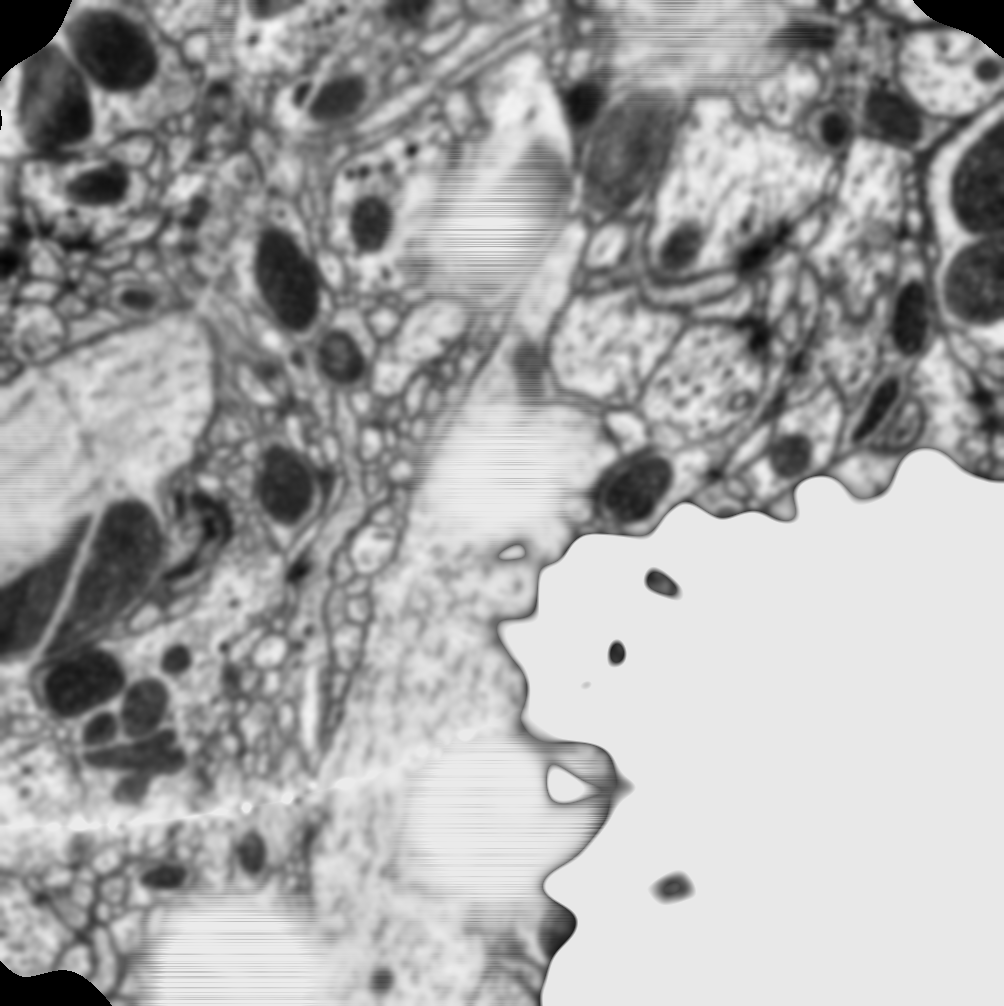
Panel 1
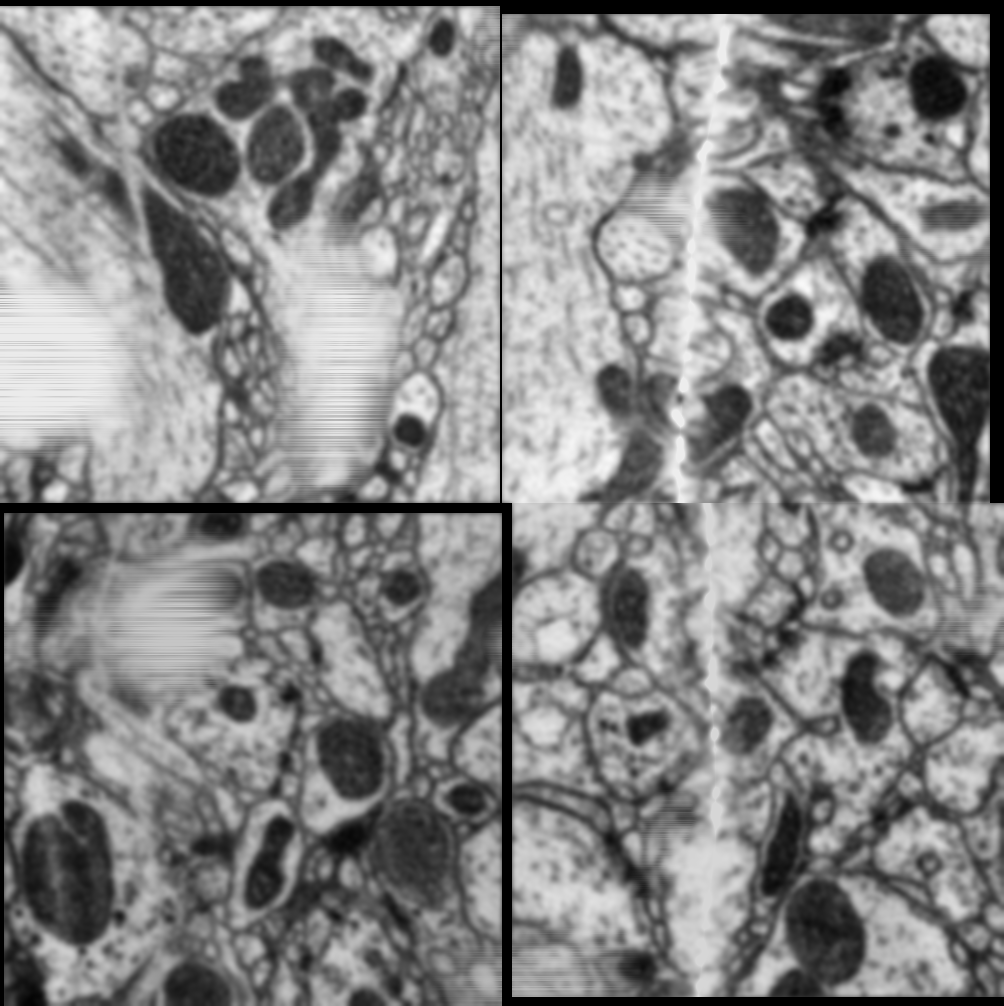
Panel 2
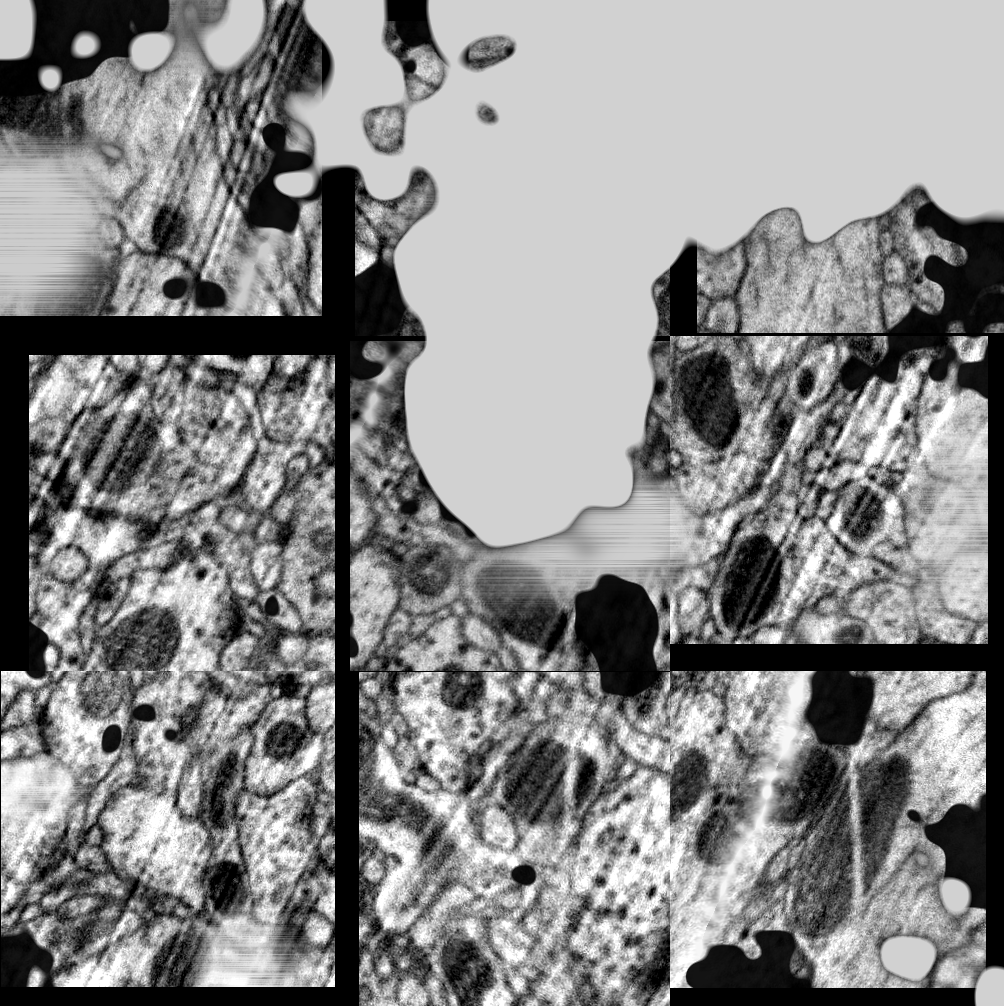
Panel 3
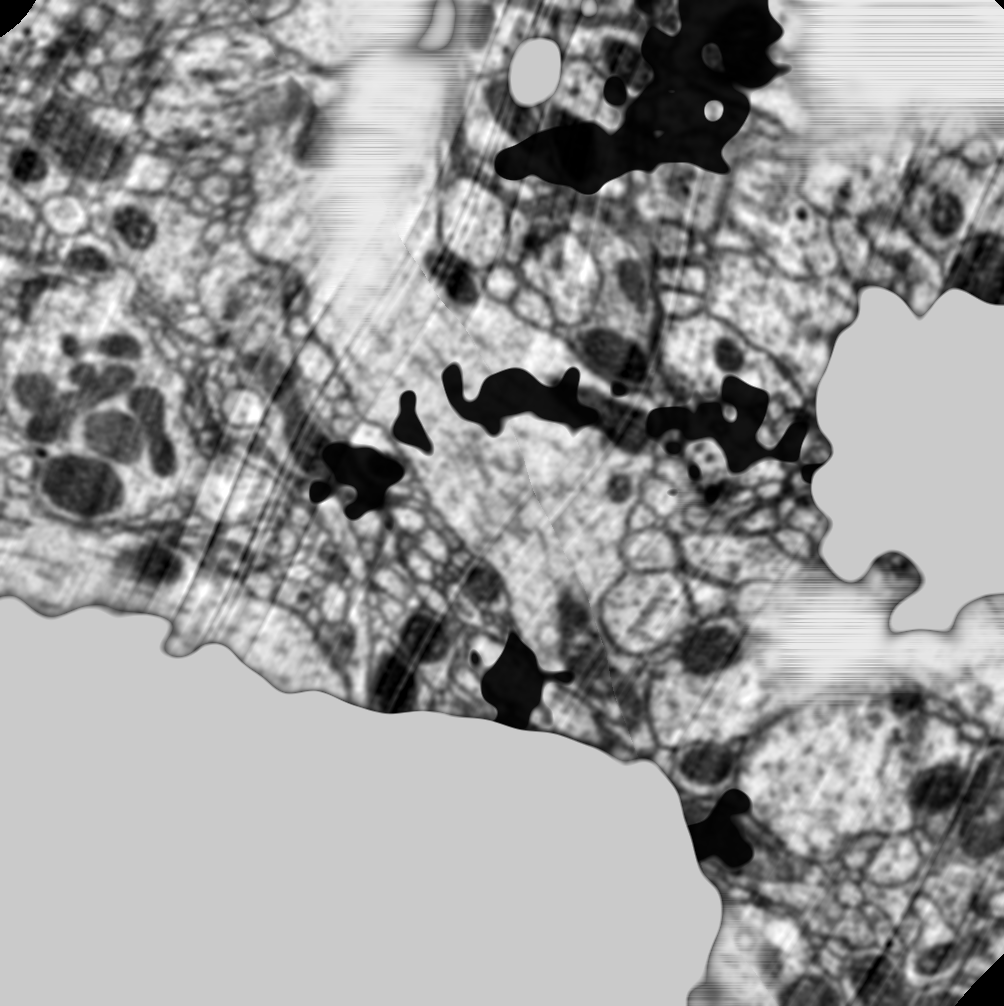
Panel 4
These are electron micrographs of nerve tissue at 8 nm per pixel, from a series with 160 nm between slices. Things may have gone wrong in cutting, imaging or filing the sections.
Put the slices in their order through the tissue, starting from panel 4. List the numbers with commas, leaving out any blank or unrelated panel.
4, 2, 1, 3

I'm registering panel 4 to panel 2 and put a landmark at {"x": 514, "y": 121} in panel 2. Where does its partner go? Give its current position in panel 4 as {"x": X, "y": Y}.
{"x": 280, "y": 188}

